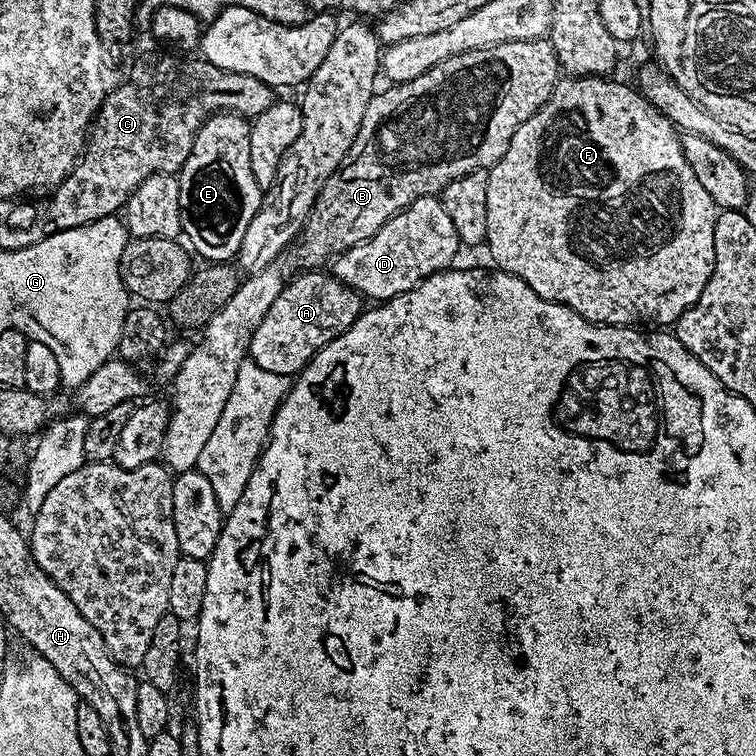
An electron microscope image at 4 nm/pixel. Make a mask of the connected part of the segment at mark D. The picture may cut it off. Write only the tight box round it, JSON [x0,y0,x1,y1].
[331,196,462,302]

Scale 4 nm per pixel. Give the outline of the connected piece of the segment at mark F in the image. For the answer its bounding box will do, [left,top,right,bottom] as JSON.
[486,76,718,326]

